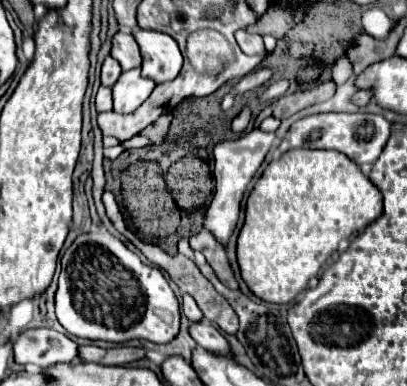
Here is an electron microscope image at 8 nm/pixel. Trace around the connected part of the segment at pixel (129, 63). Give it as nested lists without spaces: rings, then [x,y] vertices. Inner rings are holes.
[[[117,31],[117,33],[113,35],[113,41],[111,41],[111,55],[119,61],[119,65],[121,65],[123,71],[141,65],[139,45],[137,45],[133,33]]]

